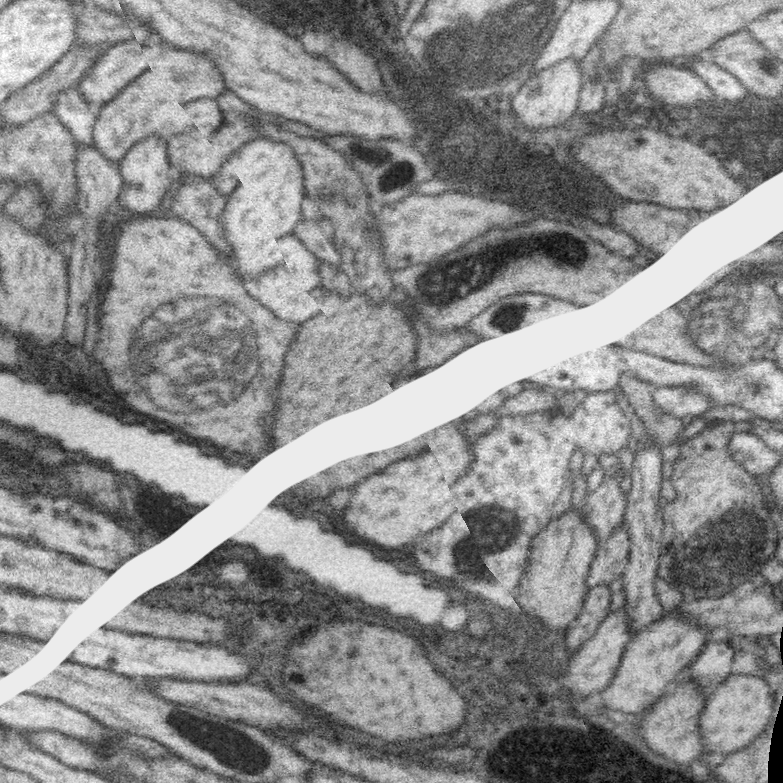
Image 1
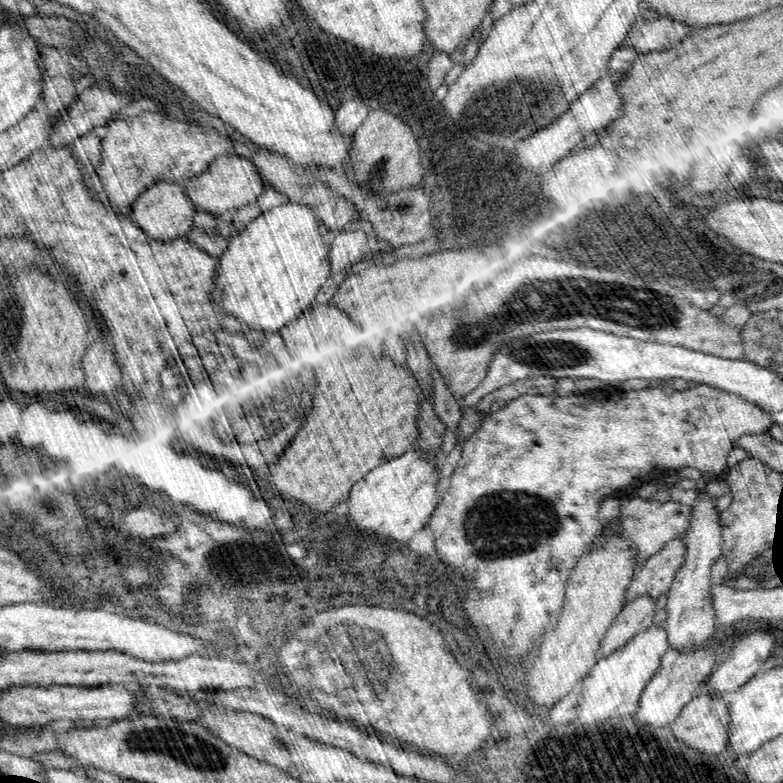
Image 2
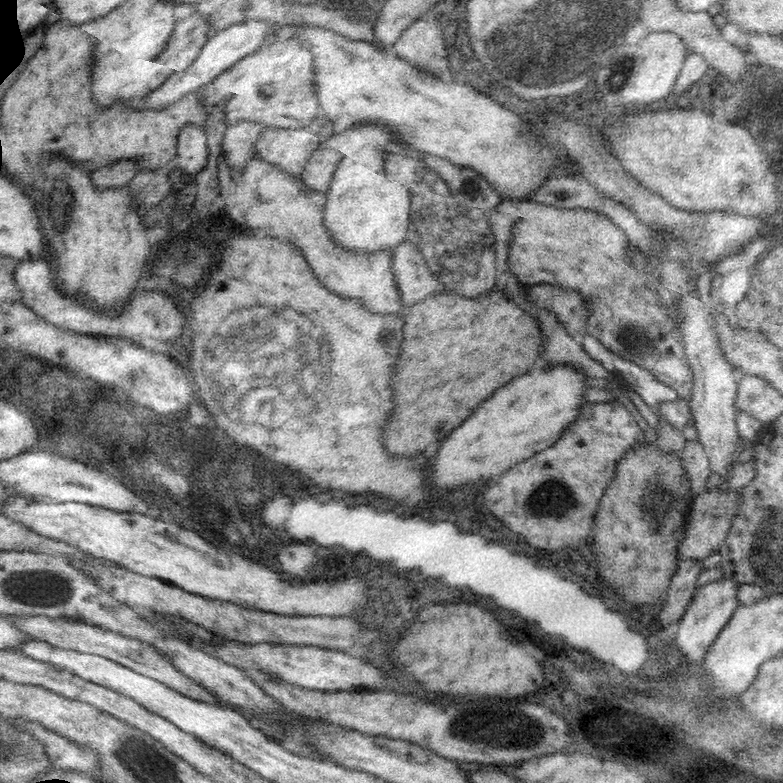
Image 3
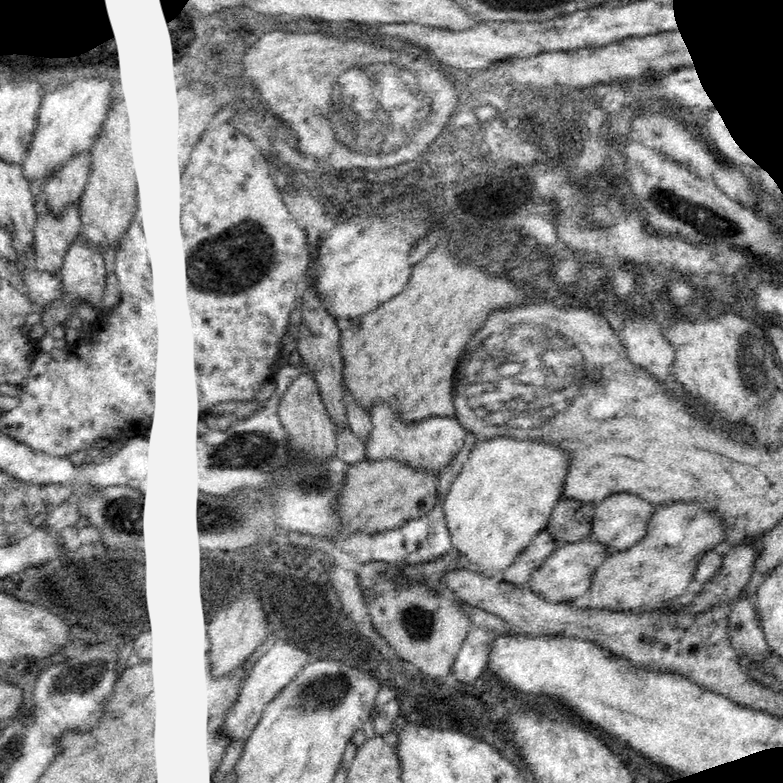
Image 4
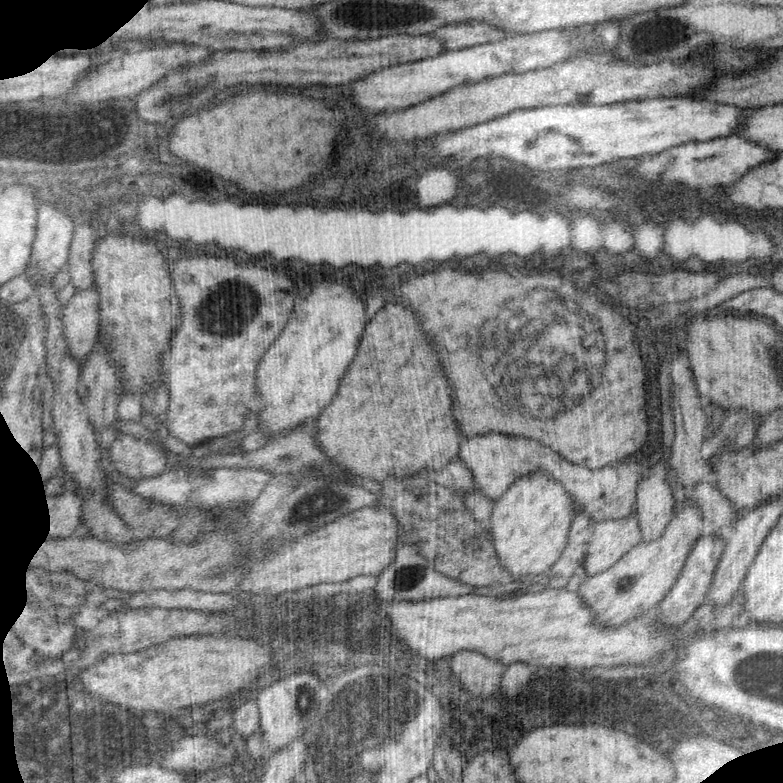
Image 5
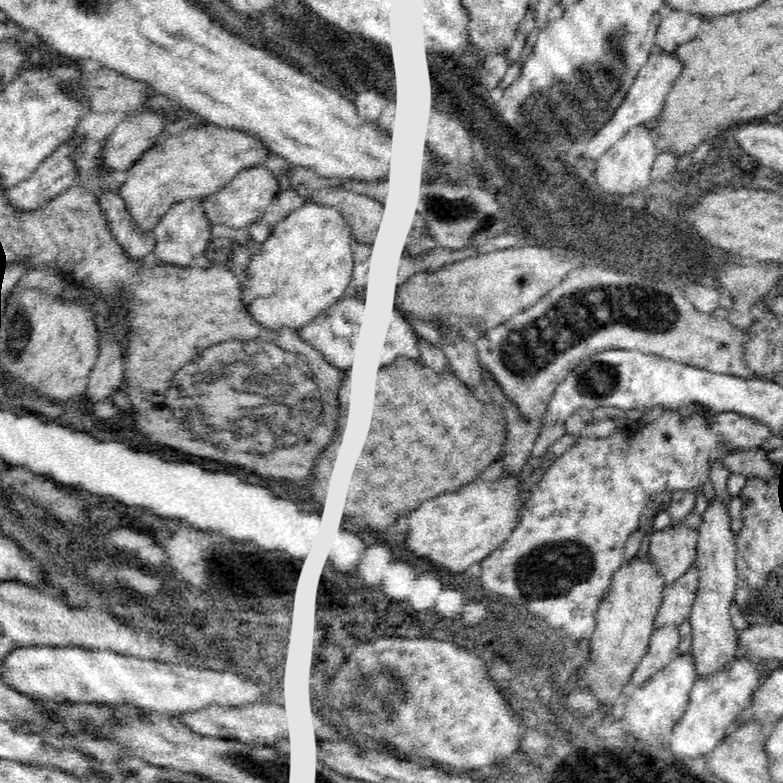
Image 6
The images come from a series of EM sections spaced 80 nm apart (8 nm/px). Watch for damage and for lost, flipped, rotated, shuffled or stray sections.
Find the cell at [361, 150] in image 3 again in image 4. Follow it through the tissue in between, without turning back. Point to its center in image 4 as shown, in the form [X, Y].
[498, 501]

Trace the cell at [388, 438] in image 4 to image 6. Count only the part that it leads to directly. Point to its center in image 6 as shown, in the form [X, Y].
[348, 332]

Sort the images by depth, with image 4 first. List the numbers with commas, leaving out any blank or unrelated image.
4, 2, 6, 1, 5, 3

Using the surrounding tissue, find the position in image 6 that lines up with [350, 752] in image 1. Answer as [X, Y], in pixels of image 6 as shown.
[421, 772]

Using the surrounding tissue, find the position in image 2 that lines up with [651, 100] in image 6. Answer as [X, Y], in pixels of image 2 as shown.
[620, 108]

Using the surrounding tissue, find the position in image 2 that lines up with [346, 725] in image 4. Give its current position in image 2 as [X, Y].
[477, 75]

